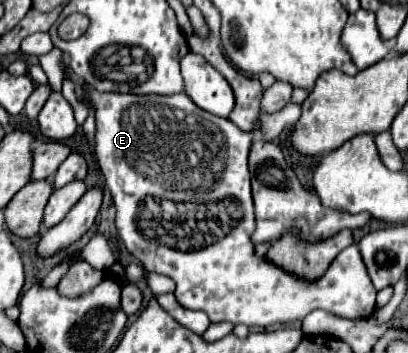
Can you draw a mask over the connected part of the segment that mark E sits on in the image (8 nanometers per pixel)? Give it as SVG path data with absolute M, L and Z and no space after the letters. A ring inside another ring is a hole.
M86 86L86 92L90 94L90 102L96 108L96 154L98 154L98 166L106 178L104 186L106 190L110 190L114 206L116 206L116 228L118 228L118 238L122 240L122 244L126 246L126 250L136 256L146 270L150 272L158 272L164 274L168 278L172 278L176 282L176 298L184 308L190 310L202 310L208 314L208 318L212 322L232 322L232 324L246 324L246 326L262 326L262 328L270 328L270 326L278 326L278 324L286 324L286 322L294 322L294 320L302 320L306 314L310 314L310 310L322 308L328 310L336 316L342 318L368 318L374 312L374 284L370 282L370 276L366 274L366 266L362 262L362 254L358 250L356 244L350 244L348 248L344 248L334 262L330 264L328 272L318 278L316 282L306 282L300 278L294 278L294 274L284 272L282 268L270 264L266 258L256 258L254 256L254 244L250 240L256 224L254 224L254 204L252 204L252 194L250 194L250 172L248 172L248 152L254 140L252 132L244 132L238 130L238 126L234 126L228 118L218 118L210 112L198 110L198 106L194 106L194 102L186 96L186 94L174 94L174 96L134 96L134 94L100 94L96 90L92 90L90 86ZM194 184L206 184L206 188L198 188L198 192L194 192ZM216 194L244 194L244 202L242 200L220 200L216 202Z

